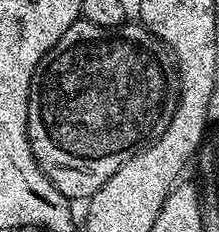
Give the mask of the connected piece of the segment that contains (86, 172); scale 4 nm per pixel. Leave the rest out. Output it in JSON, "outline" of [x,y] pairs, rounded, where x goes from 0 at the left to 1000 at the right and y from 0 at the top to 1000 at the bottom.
{"outline":[[[361,82],[306,129],[288,168],[269,168],[269,185],[251,185],[251,203],[233,203],[233,220],[215,220],[215,237],[187,259],[142,341],[142,375],[132,379],[132,612],[142,616],[142,651],[160,668],[178,720],[219,754],[228,789],[292,849],[402,858],[434,841],[434,823],[452,823],[452,806],[470,806],[470,789],[489,789],[489,772],[507,772],[507,754],[525,754],[525,737],[543,737],[543,720],[562,720],[562,703],[580,703],[580,685],[598,685],[607,664],[644,655],[667,625],[699,621],[753,578],[753,556],[767,552],[808,474],[808,427],[822,414],[826,375],[795,233],[781,224],[776,198],[758,194],[749,177],[731,177],[689,129],[667,125],[639,99],[612,99],[612,108],[575,99],[548,112],[543,134],[521,134]]]}

